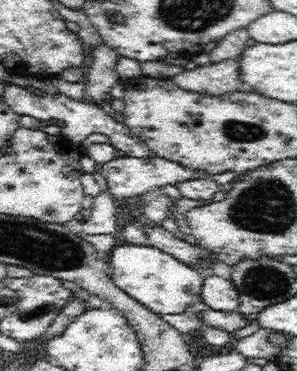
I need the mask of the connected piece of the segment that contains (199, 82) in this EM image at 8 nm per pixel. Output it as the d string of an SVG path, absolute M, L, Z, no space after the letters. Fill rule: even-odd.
M234 59L216 64L209 62L192 71L183 70L171 79L186 91L207 95L228 95L246 90L240 79L240 63Z

